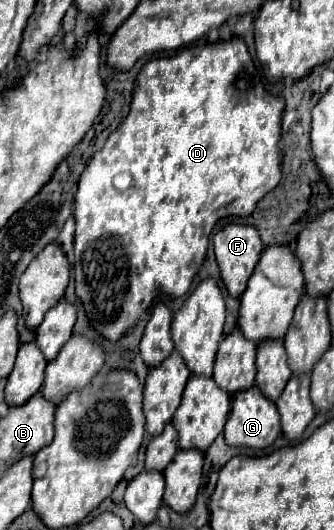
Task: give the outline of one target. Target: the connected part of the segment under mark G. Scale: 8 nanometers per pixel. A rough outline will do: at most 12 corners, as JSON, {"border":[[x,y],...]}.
{"border":[[257,386],[231,396],[225,442],[267,448],[281,432],[277,406]]}

